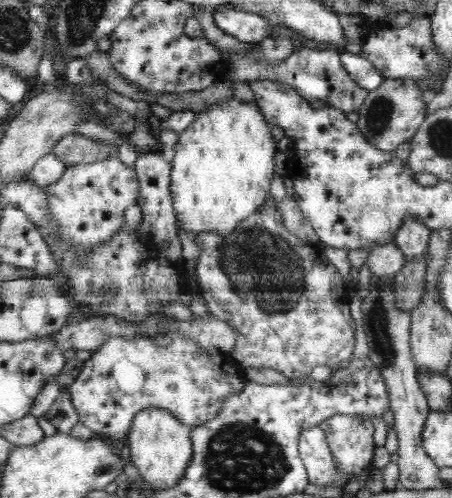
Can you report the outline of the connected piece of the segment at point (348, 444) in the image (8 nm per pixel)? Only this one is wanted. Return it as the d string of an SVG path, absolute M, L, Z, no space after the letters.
M334 415L319 425L326 434L333 466L346 472L348 478L358 476L372 466L374 426L369 420L350 415Z

